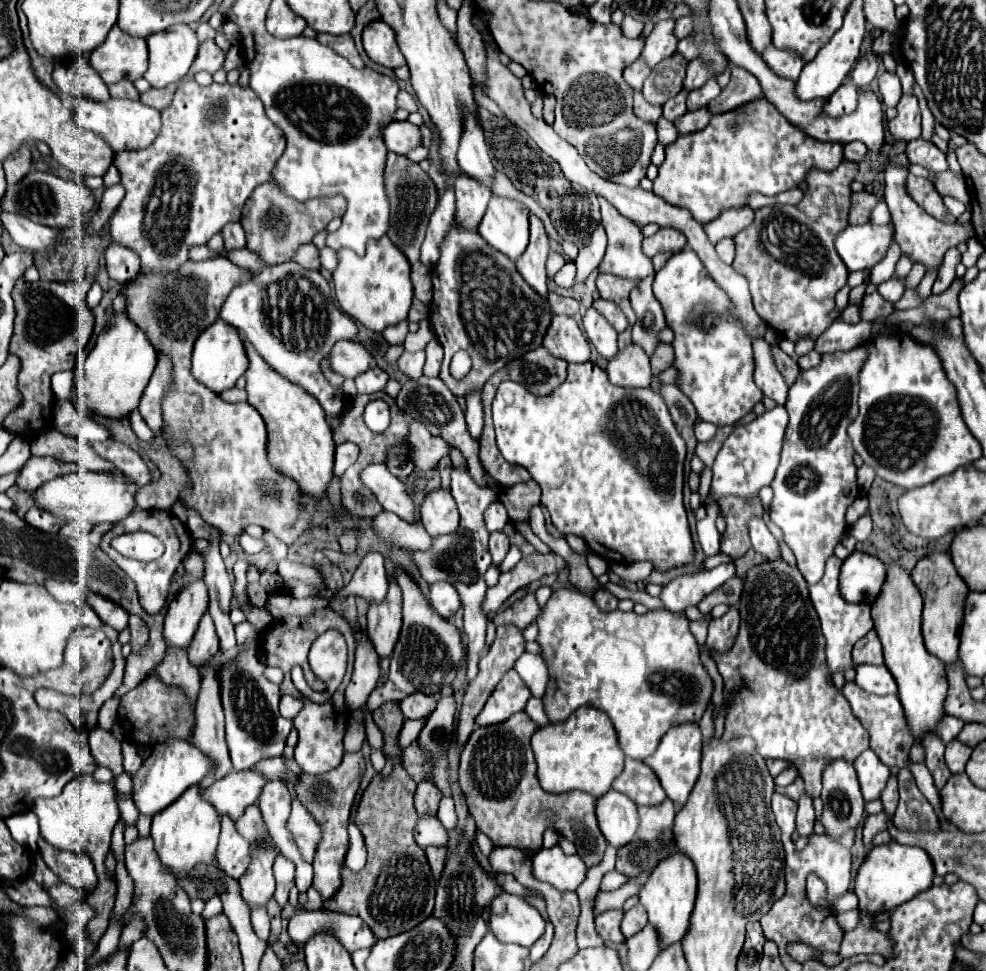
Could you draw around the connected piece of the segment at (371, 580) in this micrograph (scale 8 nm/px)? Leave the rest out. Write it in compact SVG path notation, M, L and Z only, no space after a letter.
M376 552L366 554L344 590L348 594L364 598L368 604L382 602L388 594L388 574L384 568L384 556Z

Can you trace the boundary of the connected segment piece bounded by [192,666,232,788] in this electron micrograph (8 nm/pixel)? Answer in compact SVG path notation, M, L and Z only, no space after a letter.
M216 666L204 668L204 674L202 674L202 692L198 694L198 704L196 704L196 726L194 726L194 734L192 734L192 744L198 746L210 758L210 762L212 762L212 770L200 782L202 788L210 788L216 780L222 780L232 770L230 754L228 754L226 740L224 740L224 712L222 712L222 702L218 700L218 680L214 680L214 668Z

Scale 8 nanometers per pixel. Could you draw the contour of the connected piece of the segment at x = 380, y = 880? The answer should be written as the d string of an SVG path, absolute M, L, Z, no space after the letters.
M388 702L386 706L376 708L372 716L384 732L384 754L394 758L394 770L386 782L382 782L380 774L372 780L356 812L356 826L364 834L368 850L366 866L360 872L344 870L346 876L342 876L342 886L330 900L322 904L322 908L360 916L374 932L374 936L378 940L384 940L392 934L408 932L432 916L436 880L432 876L424 850L418 848L412 838L412 828L418 818L412 802L416 782L410 780L410 776L400 766L400 750L396 748L396 738L402 728L404 716L396 702Z

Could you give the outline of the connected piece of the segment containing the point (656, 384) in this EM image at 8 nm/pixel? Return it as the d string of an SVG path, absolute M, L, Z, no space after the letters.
M660 344L654 352L654 356L650 358L650 364L652 364L652 388L654 392L660 392L660 378L658 374L664 372L668 366L674 364L674 352L672 352L672 346L670 344Z

